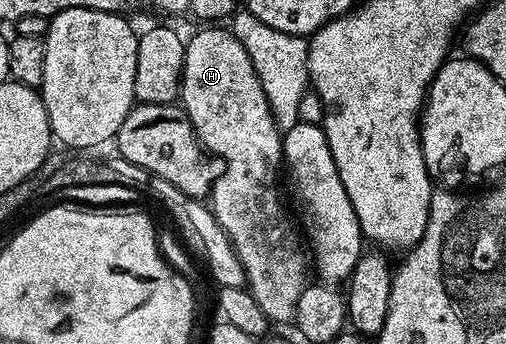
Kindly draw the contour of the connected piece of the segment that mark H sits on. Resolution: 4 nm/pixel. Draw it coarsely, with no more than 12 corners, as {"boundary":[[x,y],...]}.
{"boundary":[[225,26],[185,40],[180,106],[225,163],[208,206],[260,309],[291,322],[308,255],[283,132]]}

